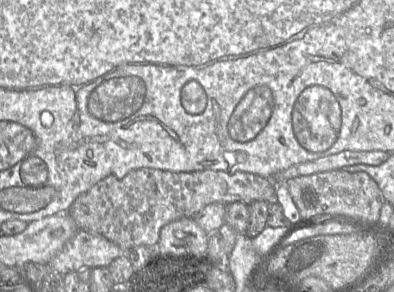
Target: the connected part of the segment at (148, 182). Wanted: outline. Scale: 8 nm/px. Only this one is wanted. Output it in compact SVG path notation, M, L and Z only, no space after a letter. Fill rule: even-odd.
M139 168L123 178L110 175L81 194L68 209L78 230L100 235L129 251L140 245L156 247L161 228L181 218L192 218L211 203L230 204L275 201L276 183L249 172L228 173L215 170L171 172Z

